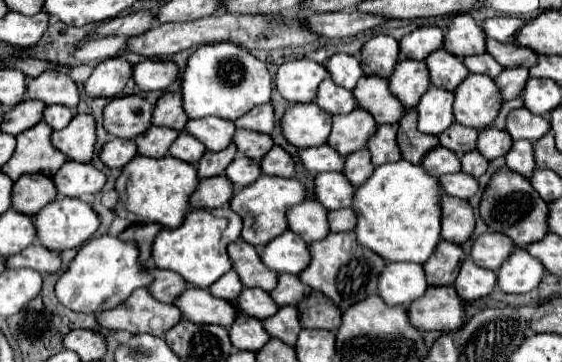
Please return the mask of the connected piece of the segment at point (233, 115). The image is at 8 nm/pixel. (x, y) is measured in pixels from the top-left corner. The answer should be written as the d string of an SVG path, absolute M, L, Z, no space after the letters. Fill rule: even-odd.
M232 42L200 46L188 58L180 84L182 106L188 118L218 116L224 120L236 120L238 116L250 112L254 106L270 102L270 92L272 82L266 64L252 56L246 48Z

